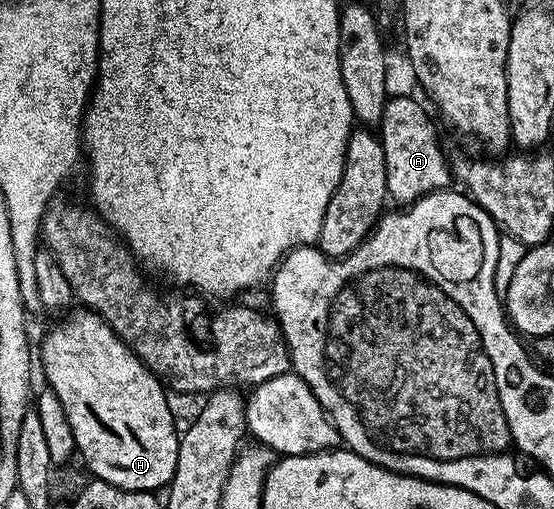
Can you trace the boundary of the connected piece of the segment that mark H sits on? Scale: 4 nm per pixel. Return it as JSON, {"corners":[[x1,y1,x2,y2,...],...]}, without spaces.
{"corners":[[72,310,63,317,64,325,56,328,53,332,48,332,44,336,44,341,40,344,40,356,38,352,38,364,44,367,44,376,48,379,47,387,54,394,58,394,58,402,62,402,62,410,66,410,66,418,70,418,70,430,74,430,74,442,79,459,84,459,86,467,92,471,91,475,97,480,104,480,112,484,115,488,130,490,131,492,155,493,156,488,167,489,168,484,174,478,174,470,178,466,178,446,180,437,176,420,172,417,172,408,168,405,169,393,159,376,154,375,151,370,140,361,128,348,127,342,109,326,97,312,87,310]]}

